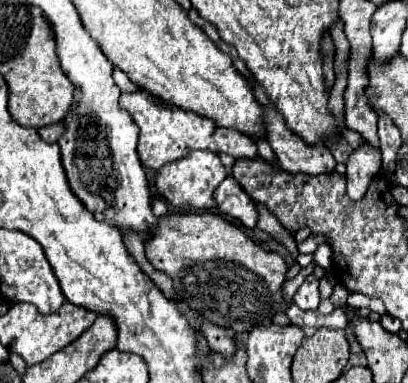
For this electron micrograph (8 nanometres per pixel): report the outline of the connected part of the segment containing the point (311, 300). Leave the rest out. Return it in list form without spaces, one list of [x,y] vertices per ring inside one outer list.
[[[310,274],[306,276],[304,284],[298,288],[298,292],[294,294],[294,304],[302,310],[316,310],[320,304],[320,294],[318,294],[318,280]]]

